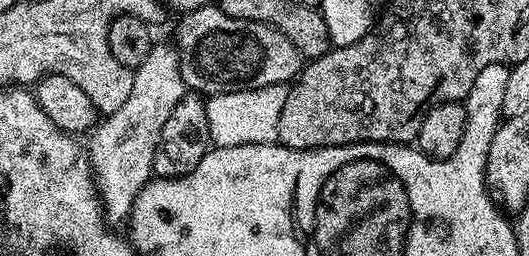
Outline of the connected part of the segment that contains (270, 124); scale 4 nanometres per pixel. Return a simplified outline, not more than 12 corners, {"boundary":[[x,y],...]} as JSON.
{"boundary":[[285,84],[215,92],[211,145],[272,144]]}

